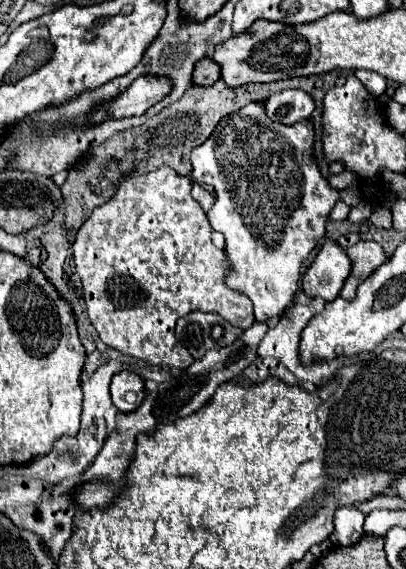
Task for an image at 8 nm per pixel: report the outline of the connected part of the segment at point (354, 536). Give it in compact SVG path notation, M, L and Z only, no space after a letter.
M343 506L335 514L335 530L329 540L341 546L355 544L363 534L363 524L365 516L359 510L355 510L353 506Z

